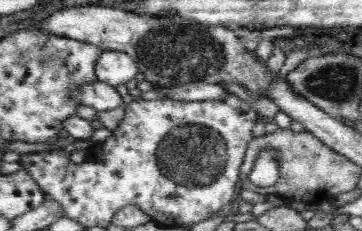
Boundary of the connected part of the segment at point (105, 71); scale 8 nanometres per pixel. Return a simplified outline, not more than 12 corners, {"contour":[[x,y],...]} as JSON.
{"contour":[[103,50],[98,81],[124,85],[139,73],[123,51]]}

